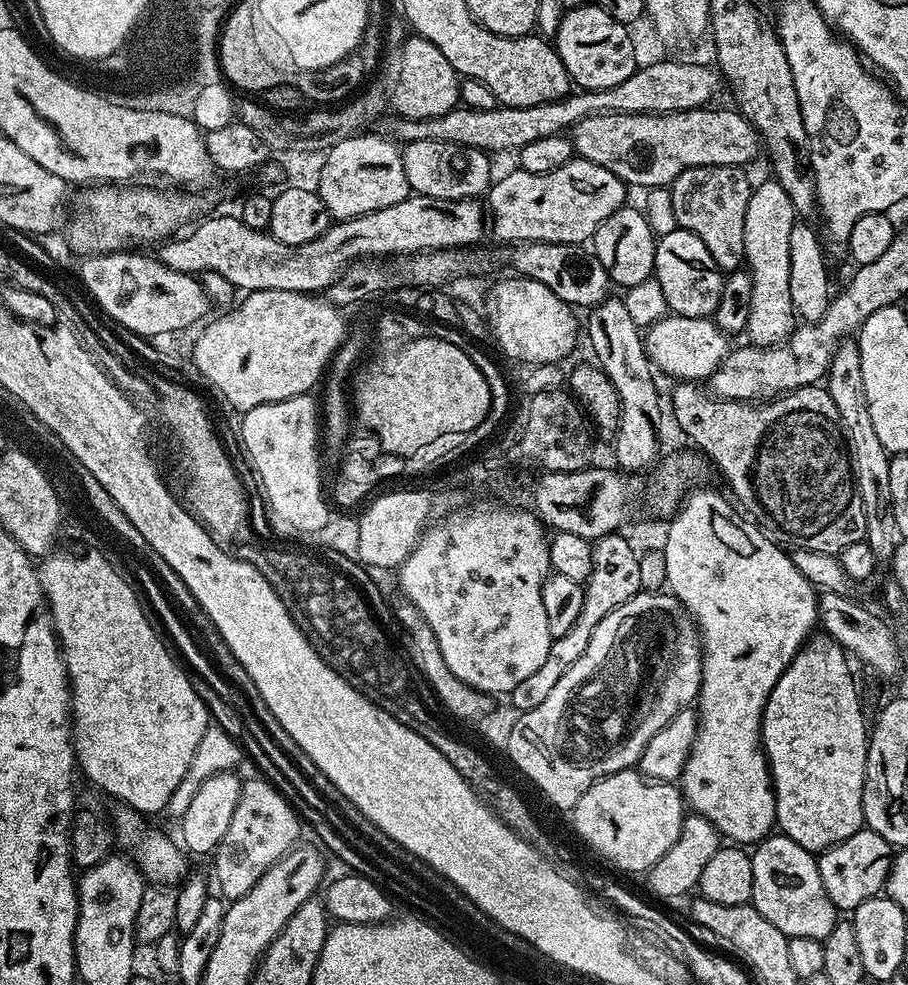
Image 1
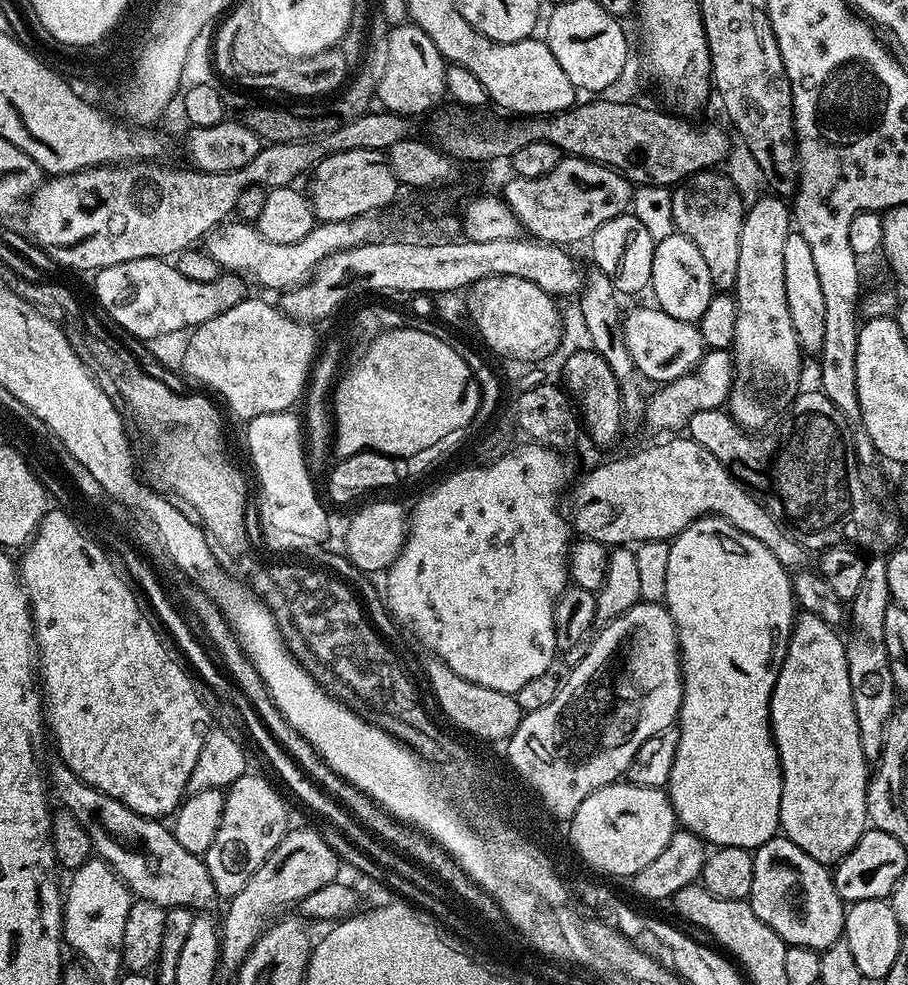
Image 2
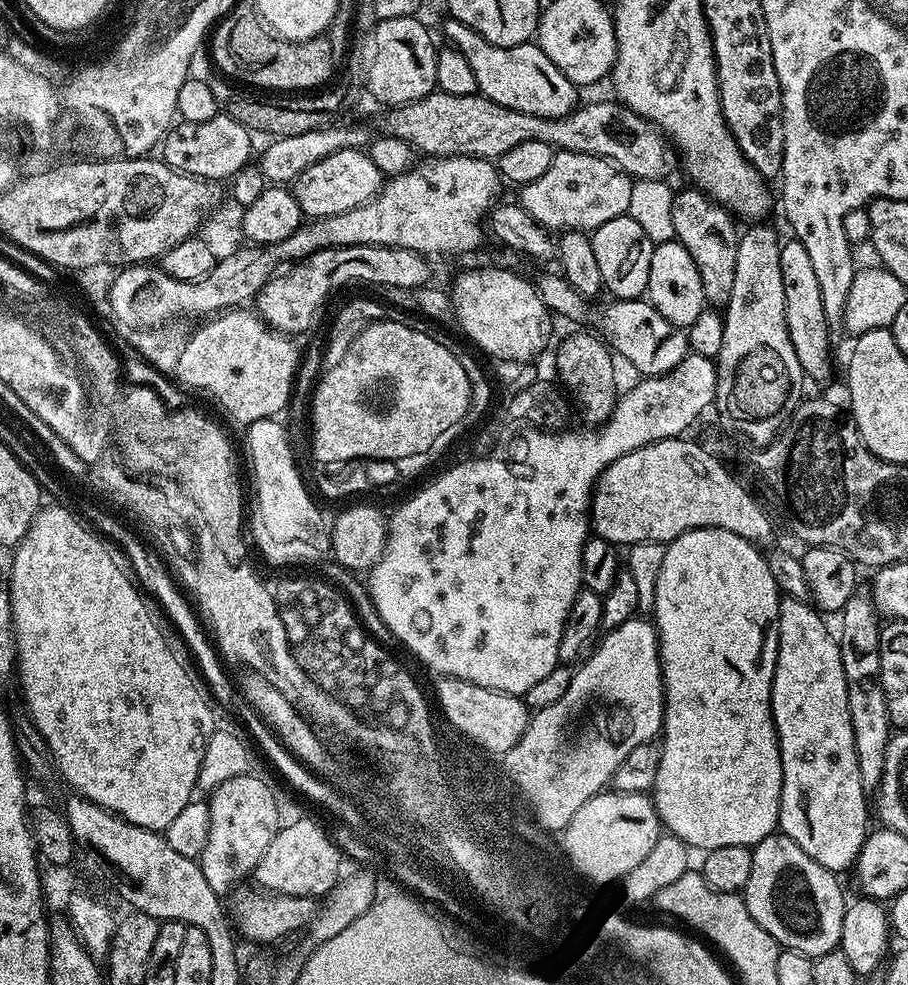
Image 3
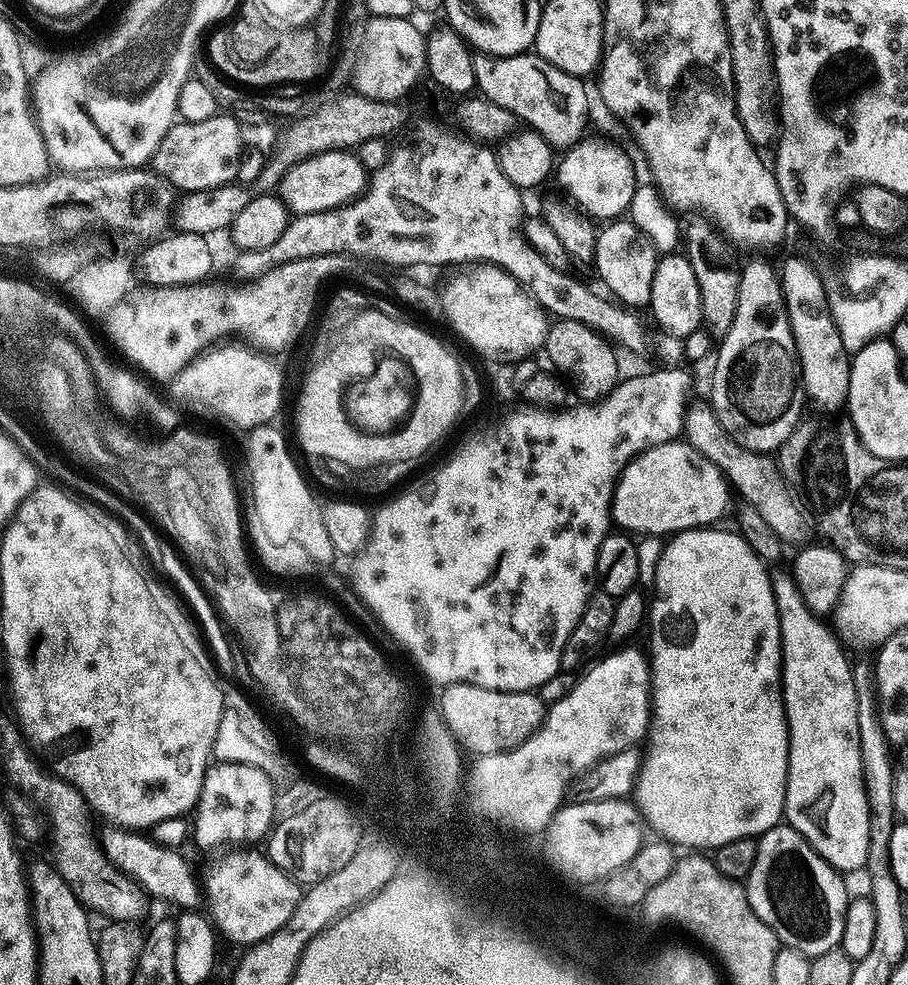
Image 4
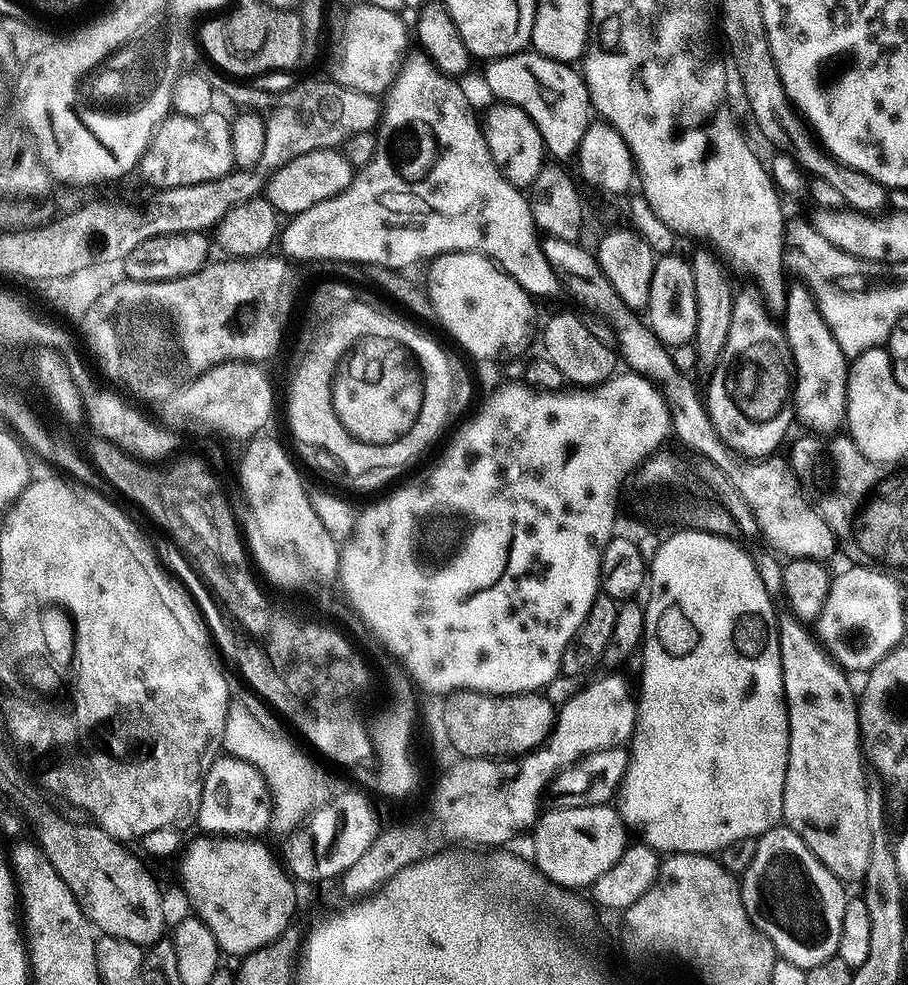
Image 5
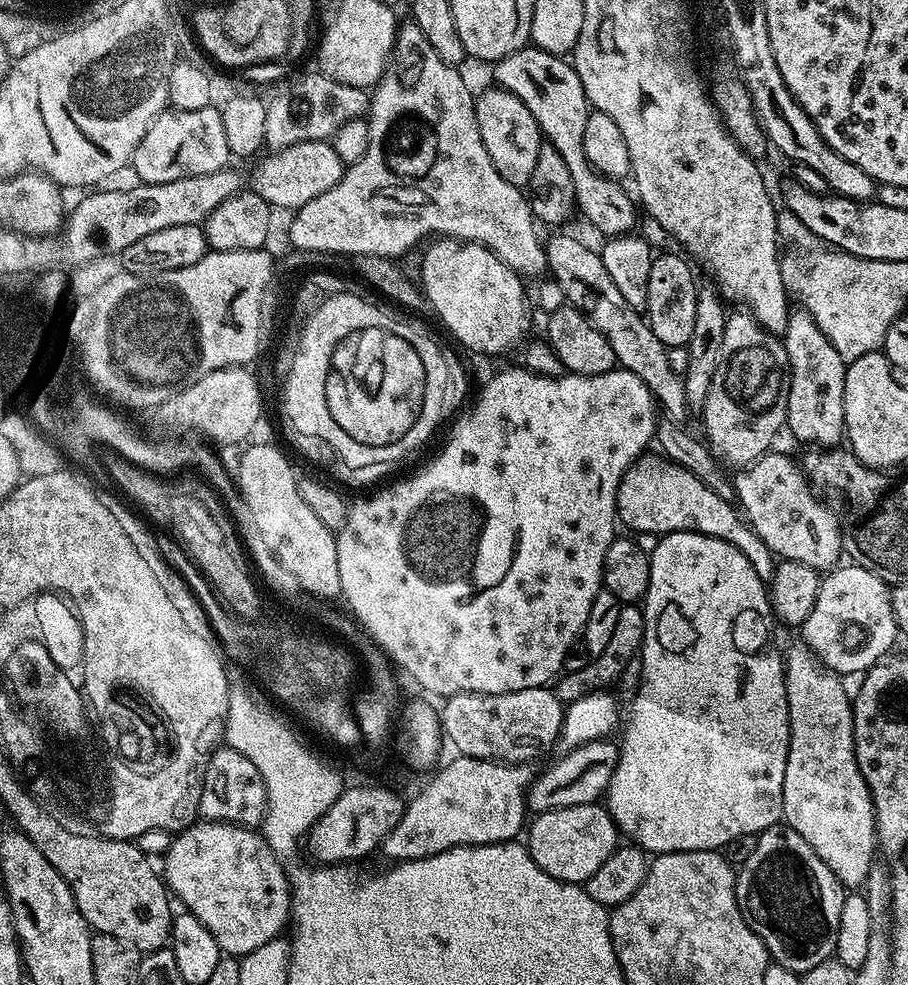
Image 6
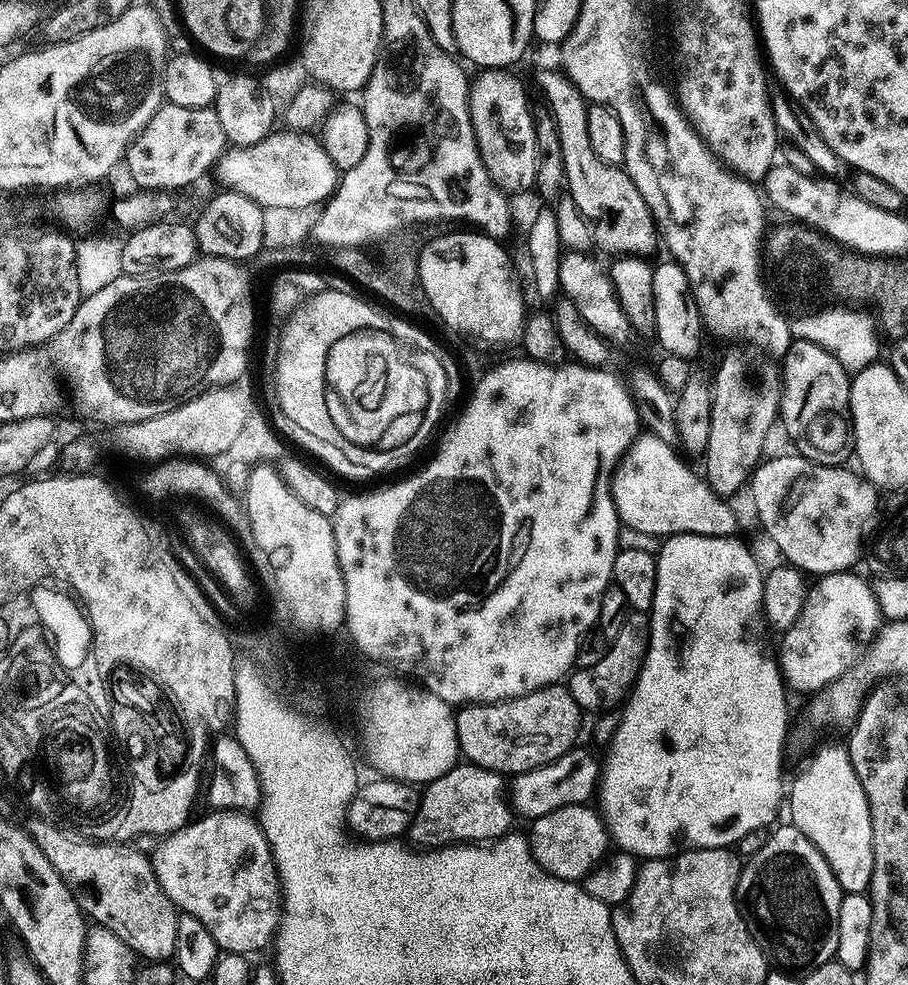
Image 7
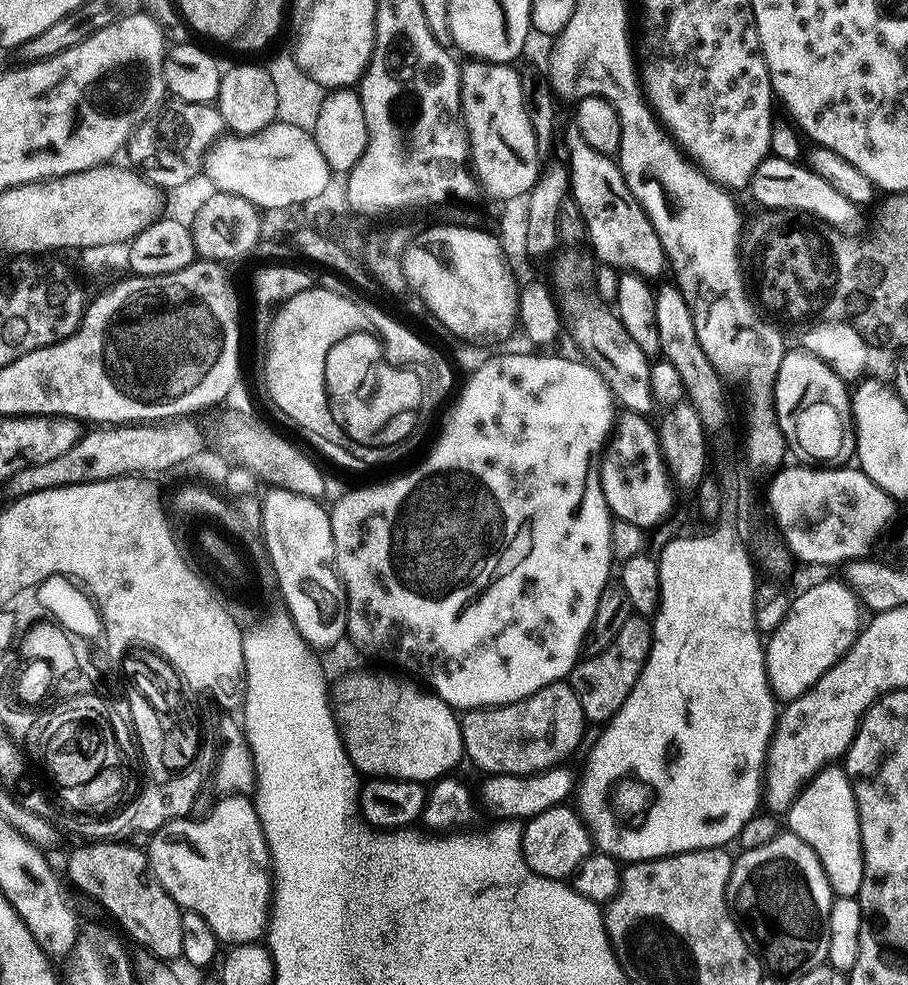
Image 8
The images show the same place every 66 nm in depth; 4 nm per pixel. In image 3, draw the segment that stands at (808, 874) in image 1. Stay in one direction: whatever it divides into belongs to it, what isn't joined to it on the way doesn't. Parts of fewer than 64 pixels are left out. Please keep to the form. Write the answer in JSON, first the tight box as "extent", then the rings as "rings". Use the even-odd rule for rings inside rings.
{"extent":[743,834,846,958],"rings":[[[773,834],[757,839],[752,848],[752,856],[753,862],[758,862],[758,868],[770,868],[770,872],[776,874],[770,882],[768,892],[760,892],[758,888],[746,888],[743,891],[744,901],[754,922],[758,922],[762,930],[766,930],[774,937],[781,948],[793,948],[813,958],[837,951],[842,938],[842,918],[846,907],[844,892],[836,881],[839,880],[837,873],[826,870],[818,862],[814,862],[814,858],[810,858],[810,854],[806,854],[806,850],[798,846],[798,842],[794,842],[783,834]]]}

